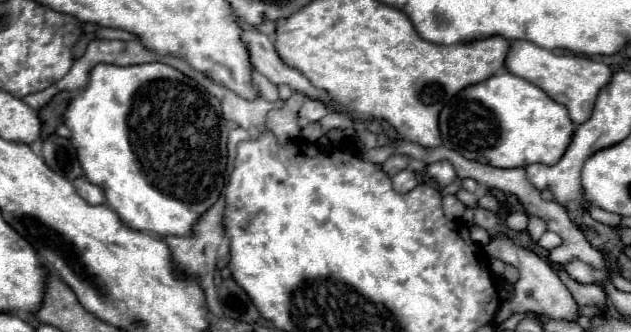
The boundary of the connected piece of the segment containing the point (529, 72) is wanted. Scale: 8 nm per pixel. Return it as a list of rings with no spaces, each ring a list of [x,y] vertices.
[[[511,40],[507,58],[505,58],[505,70],[529,80],[531,84],[539,86],[543,92],[547,92],[549,98],[555,102],[563,104],[569,112],[569,118],[575,124],[583,124],[595,106],[595,98],[599,90],[611,80],[611,68],[603,62],[597,62],[587,56],[573,56],[573,54],[563,54],[557,56],[545,48],[539,48],[531,42],[525,40]]]

